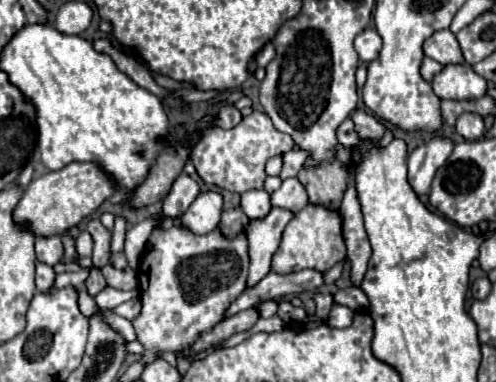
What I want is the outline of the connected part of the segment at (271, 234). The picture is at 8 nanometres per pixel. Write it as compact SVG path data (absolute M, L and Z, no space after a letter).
M271 208L271 214L267 214L267 218L251 220L249 226L245 228L249 240L249 256L251 256L247 286L257 284L263 276L269 274L271 256L275 254L281 234L293 216L295 214L291 210Z

